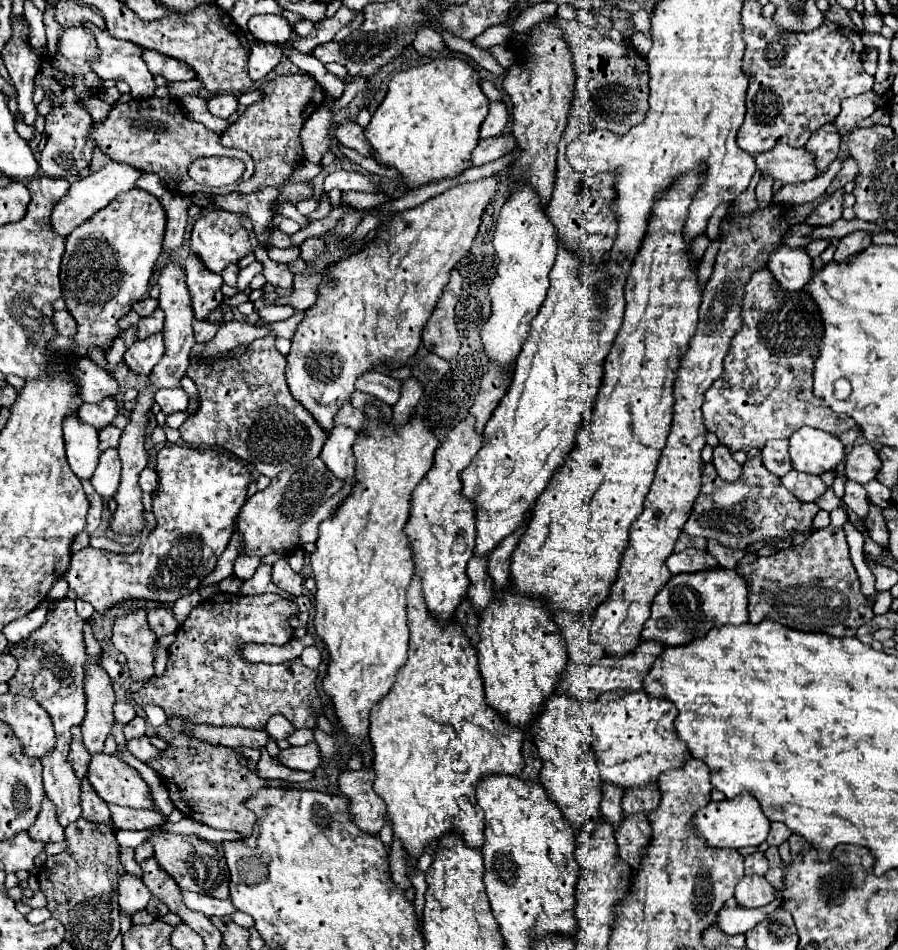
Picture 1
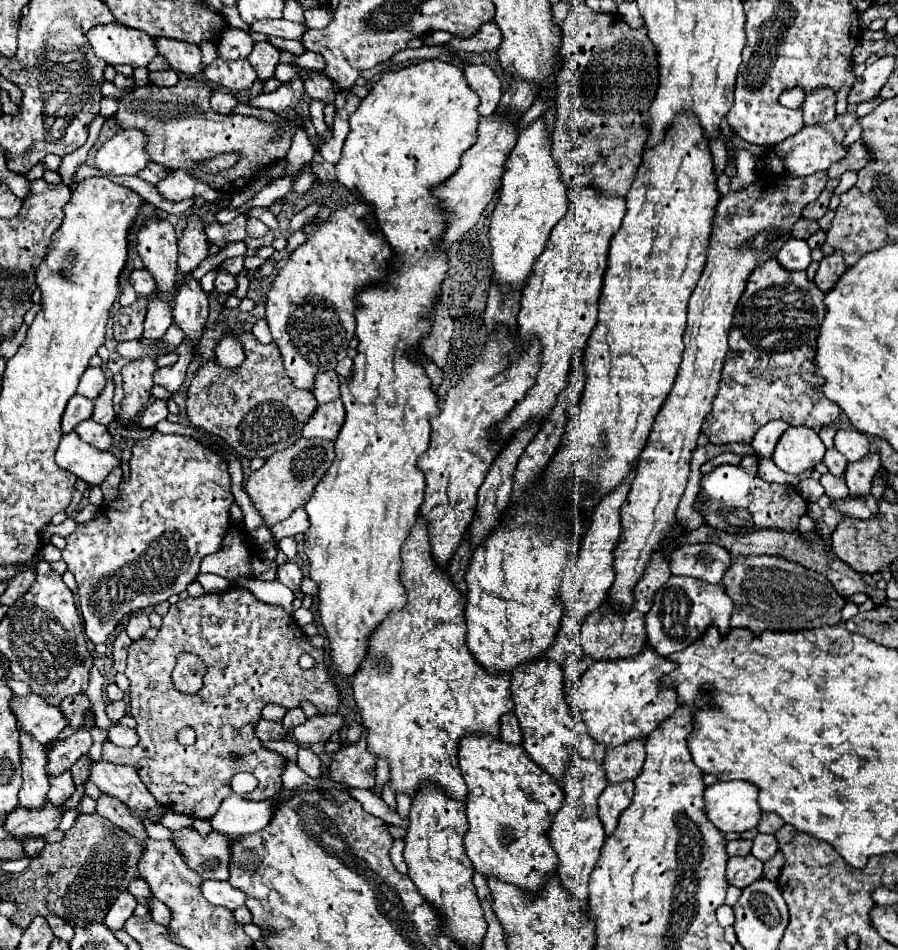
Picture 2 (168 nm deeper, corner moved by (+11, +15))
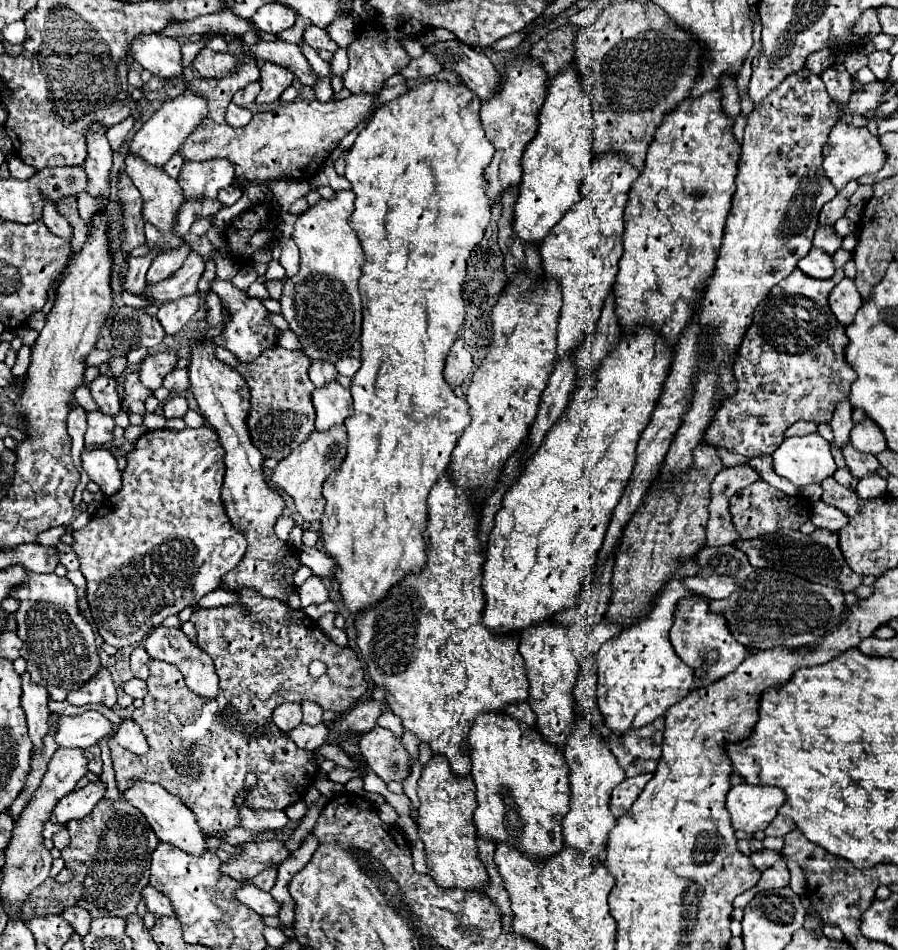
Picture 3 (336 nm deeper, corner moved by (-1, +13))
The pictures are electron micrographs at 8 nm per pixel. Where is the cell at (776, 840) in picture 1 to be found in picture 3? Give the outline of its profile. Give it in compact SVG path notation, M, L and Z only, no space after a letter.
M777 815L773 819L773 823L765 829L765 835L773 835L773 837L785 837L787 833L791 833L793 829L797 829L795 821L789 819L789 817L783 817L783 815Z

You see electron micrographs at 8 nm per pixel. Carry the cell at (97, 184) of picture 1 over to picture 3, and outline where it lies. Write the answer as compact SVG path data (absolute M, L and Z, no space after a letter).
M185 91L179 97L165 101L155 113L153 117L143 123L143 127L135 133L129 151L141 159L145 159L151 165L163 165L171 159L173 153L177 153L177 149L185 143L187 135L193 133L193 129L203 121L203 117L207 117L209 109L207 109L207 99L195 91Z

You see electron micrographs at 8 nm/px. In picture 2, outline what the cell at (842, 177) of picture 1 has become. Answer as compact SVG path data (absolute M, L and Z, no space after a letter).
M855 141L849 149L847 149L847 155L841 159L841 161L837 161L835 165L831 165L829 167L829 171L827 171L827 175L829 177L841 177L841 173L845 173L845 171L859 171L859 169L863 169L863 165L867 165L867 161L869 161L869 153L867 153L867 149L865 149L865 145L861 143L861 141Z

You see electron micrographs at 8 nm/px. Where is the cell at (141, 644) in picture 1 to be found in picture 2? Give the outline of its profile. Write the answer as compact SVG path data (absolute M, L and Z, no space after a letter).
M121 631L115 639L113 639L113 667L115 671L125 671L127 667L127 649L131 645L131 639L127 637L125 631Z

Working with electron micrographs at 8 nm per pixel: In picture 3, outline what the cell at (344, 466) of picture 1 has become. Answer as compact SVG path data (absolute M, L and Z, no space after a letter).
M329 381L323 387L317 387L311 395L311 401L317 411L315 427L319 431L327 431L329 427L343 423L353 411L351 393L339 381Z

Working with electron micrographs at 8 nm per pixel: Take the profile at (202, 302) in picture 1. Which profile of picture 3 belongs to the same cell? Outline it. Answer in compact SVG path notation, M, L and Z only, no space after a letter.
M195 341L191 347L193 347L193 355L189 363L191 391L197 399L201 415L217 431L219 443L225 449L227 473L225 473L225 483L221 489L221 499L223 499L225 511L233 527L241 531L249 543L249 549L245 557L239 561L239 565L227 575L223 575L223 583L233 591L251 587L259 591L261 595L287 601L289 593L297 591L293 583L293 575L301 567L301 561L299 561L299 555L293 553L293 547L281 541L273 531L279 515L285 509L285 499L273 487L267 485L265 473L263 473L265 457L251 443L251 435L247 429L247 415L251 409L249 387L235 369L231 369L229 365L221 363L215 357L215 345L211 343L199 345Z

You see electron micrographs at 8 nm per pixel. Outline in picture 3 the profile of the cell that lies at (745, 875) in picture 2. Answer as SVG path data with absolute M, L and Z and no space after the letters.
M763 849L763 851L757 851L757 853L753 853L751 855L751 861L755 863L755 867L759 869L759 871L765 871L765 869L769 869L775 861L779 861L779 851L771 851L771 849Z

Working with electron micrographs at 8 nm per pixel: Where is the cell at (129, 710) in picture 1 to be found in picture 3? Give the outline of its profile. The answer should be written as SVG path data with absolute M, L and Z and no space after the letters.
M131 679L131 681L127 681L125 685L123 685L123 689L125 689L125 693L129 693L131 697L135 697L135 699L143 699L145 695L147 695L147 685L145 685L145 681L143 679Z

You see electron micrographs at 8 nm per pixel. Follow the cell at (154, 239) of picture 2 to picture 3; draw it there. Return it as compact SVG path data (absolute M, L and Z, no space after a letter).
M135 155L125 157L125 173L131 177L133 185L139 189L141 199L143 199L143 219L145 219L145 235L147 235L149 247L161 245L163 251L169 251L169 249L183 245L183 239L173 235L173 221L179 211L179 205L183 203L183 191L181 191L177 179L169 177L163 171L163 167L149 165L147 161L143 161L141 157L135 157Z

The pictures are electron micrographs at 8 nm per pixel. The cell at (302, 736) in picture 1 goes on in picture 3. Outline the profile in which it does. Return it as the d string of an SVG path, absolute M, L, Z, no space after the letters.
M303 701L301 707L303 707L303 723L307 723L307 725L319 725L319 723L323 721L323 719L321 719L323 709L321 709L317 703L313 703L313 701Z

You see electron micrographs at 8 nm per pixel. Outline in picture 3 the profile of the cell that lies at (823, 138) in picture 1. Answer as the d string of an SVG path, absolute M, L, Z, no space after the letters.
M833 65L827 71L821 73L821 79L829 91L829 95L835 99L839 109L845 109L851 97L851 73L845 69L845 65Z

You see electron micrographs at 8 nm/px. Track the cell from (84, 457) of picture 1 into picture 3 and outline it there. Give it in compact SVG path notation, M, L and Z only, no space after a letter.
M93 449L81 455L83 469L95 481L105 495L115 495L121 489L121 471L117 469L115 457L107 449Z

